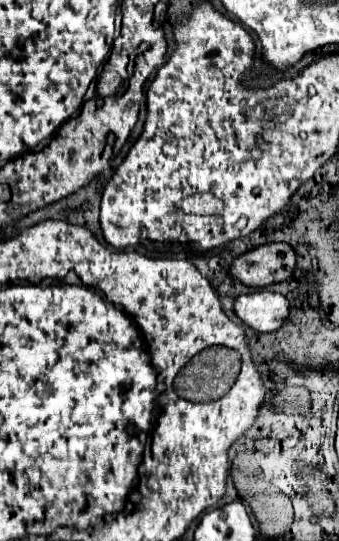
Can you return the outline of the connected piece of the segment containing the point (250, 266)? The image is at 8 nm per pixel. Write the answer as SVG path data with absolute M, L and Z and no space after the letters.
M286 242L262 244L242 256L238 256L230 272L246 286L262 288L282 280L288 280L296 270L296 252Z

